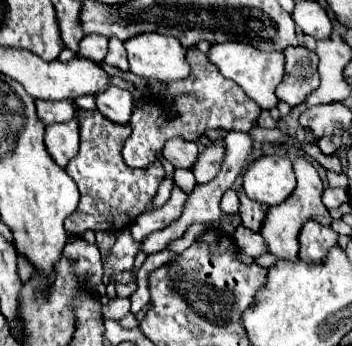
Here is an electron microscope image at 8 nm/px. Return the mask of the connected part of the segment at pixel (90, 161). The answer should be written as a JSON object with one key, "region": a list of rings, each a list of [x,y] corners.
{"region":[[[76,111],[78,127],[80,127],[80,151],[68,163],[66,173],[74,179],[80,189],[78,209],[68,215],[64,229],[72,237],[82,237],[88,229],[92,231],[112,231],[118,233],[132,225],[132,221],[142,215],[152,199],[156,197],[158,185],[164,179],[164,165],[160,161],[150,163],[144,169],[132,169],[124,163],[120,151],[124,141],[130,137],[130,123],[116,125],[108,121],[100,111]]]}

